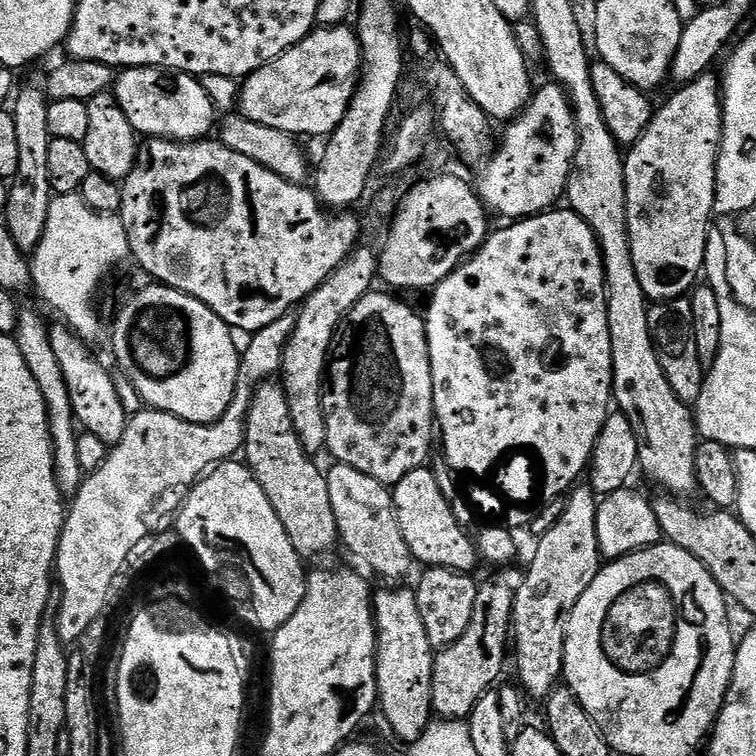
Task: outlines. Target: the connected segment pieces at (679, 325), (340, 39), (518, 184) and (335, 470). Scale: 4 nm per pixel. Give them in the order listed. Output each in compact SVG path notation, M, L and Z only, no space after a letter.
M681 298L653 303L648 310L648 325L650 338L654 342L654 354L658 354L658 366L662 366L666 382L670 382L670 390L674 390L674 394L684 404L695 405L706 382L706 371L699 365L690 299Z
M320 26L310 33L305 40L286 50L274 62L262 66L243 81L239 89L239 115L260 126L269 127L288 133L293 138L300 136L321 136L327 138L342 122L346 110L360 83L362 57L359 39L348 26Z
M547 82L535 89L531 100L523 112L507 125L504 141L499 141L490 159L483 165L484 173L478 183L480 203L489 213L497 212L505 216L505 221L515 222L529 216L539 216L541 212L555 209L565 199L568 186L568 175L572 172L572 163L580 145L576 134L576 123L572 121L572 106L568 103L563 88Z
M336 462L331 465L332 469L327 469L326 475L328 478L328 489L330 490L330 506L334 506L334 518L338 522L338 530L340 531L340 540L369 568L372 572L377 572L384 580L400 580L408 571L414 567L414 561L412 559L412 551L410 546L406 546L406 538L402 538L402 530L398 526L398 518L396 517L396 507L392 501L391 491L382 482L378 482L374 478L370 478L370 474L362 474L362 470L354 470L354 466L346 466L345 464Z

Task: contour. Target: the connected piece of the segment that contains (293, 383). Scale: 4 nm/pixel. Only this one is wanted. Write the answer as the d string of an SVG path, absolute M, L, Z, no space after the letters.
M357 247L352 255L344 259L344 265L318 290L311 292L302 307L295 313L296 325L294 334L284 351L282 369L282 387L286 394L286 402L290 408L290 418L294 422L294 430L309 454L324 452L326 448L326 422L324 421L324 402L322 393L326 379L326 369L332 350L332 341L337 339L340 323L348 316L348 312L359 300L373 291L378 280L378 256L375 251Z

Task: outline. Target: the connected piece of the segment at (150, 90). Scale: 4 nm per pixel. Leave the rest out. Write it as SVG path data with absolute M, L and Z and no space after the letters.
M125 68L115 77L114 95L118 106L122 106L122 114L130 118L130 126L144 138L158 140L177 140L191 142L202 140L213 131L218 120L218 113L212 107L211 98L207 96L201 81L194 76L173 74L162 68Z

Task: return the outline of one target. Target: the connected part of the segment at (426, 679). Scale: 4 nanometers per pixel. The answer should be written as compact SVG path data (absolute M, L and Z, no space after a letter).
M415 591L379 592L372 601L376 613L376 694L379 711L384 711L392 728L406 742L424 733L432 710L432 666L434 649L426 638L422 614L418 614Z

